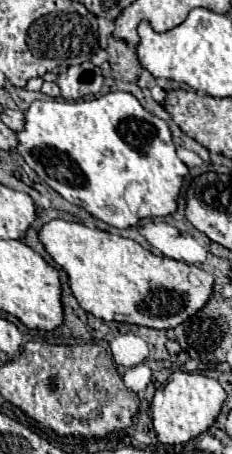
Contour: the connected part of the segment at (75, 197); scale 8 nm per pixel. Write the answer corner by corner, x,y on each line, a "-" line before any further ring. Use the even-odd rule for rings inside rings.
116,91
88,101
34,101
24,113
24,129
18,131
16,137
18,155
30,165
32,171
36,171
42,181
48,183
48,187
52,187
72,205
86,209
92,217
112,227
126,229
144,217
166,217
176,211
176,197
188,167
178,159
174,151
168,123
148,113
130,93
-
128,183
140,183
142,187
138,207
130,205
124,197

